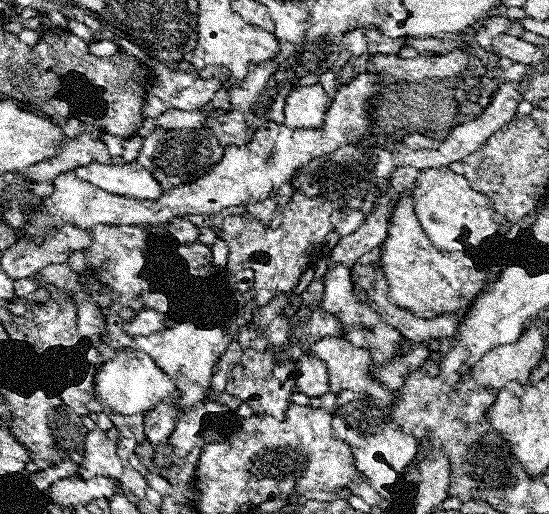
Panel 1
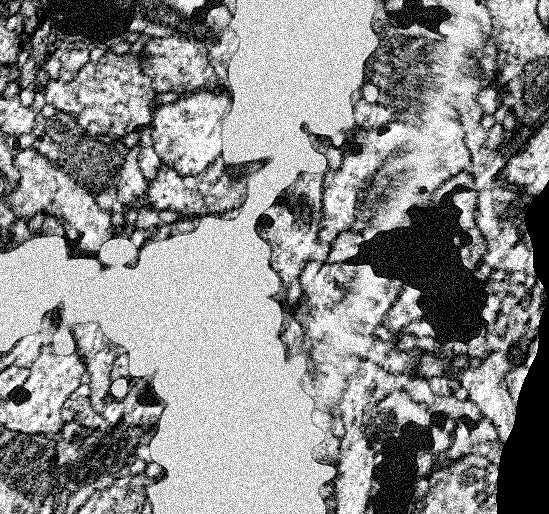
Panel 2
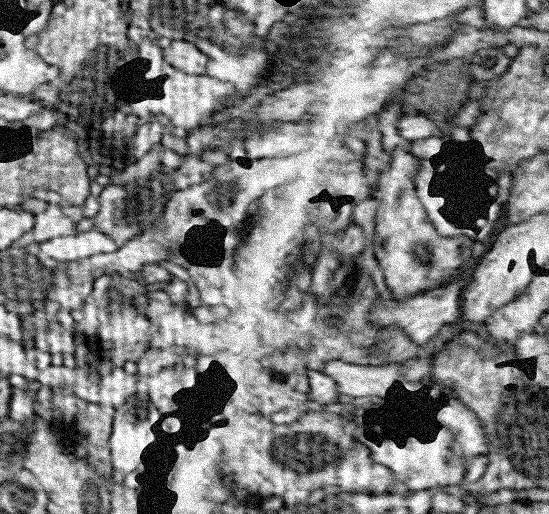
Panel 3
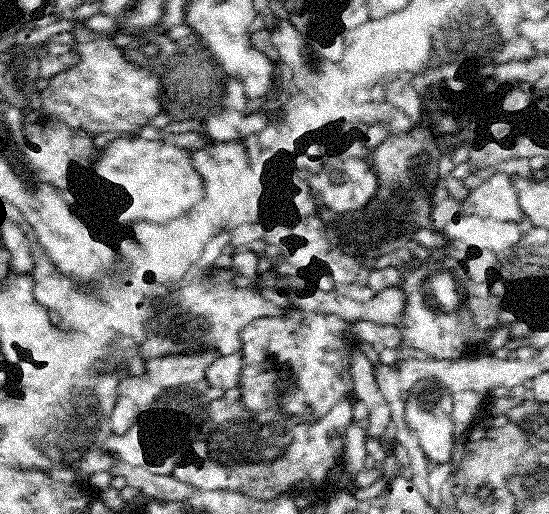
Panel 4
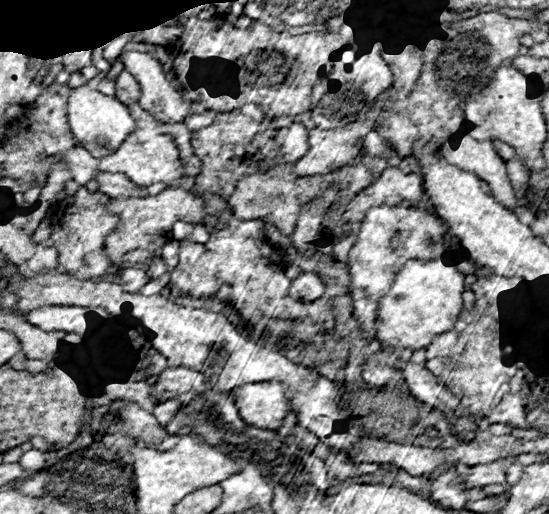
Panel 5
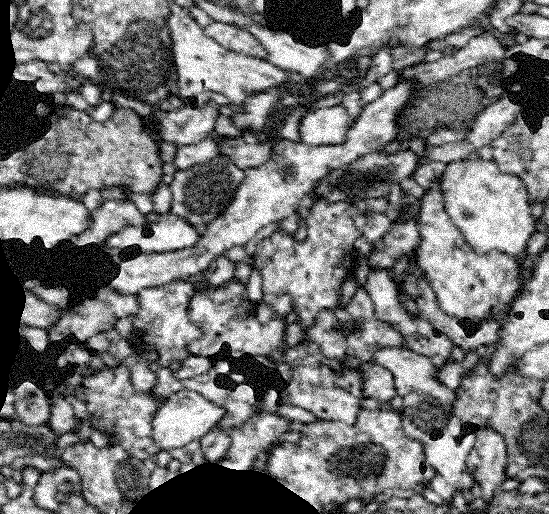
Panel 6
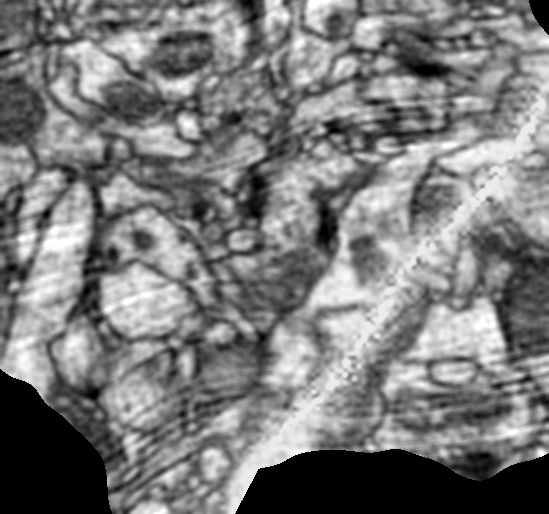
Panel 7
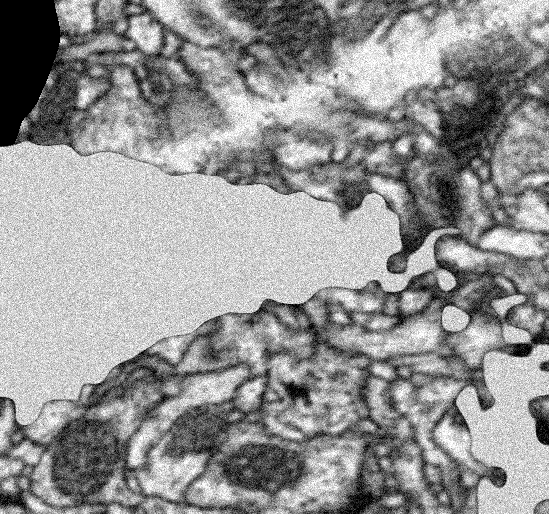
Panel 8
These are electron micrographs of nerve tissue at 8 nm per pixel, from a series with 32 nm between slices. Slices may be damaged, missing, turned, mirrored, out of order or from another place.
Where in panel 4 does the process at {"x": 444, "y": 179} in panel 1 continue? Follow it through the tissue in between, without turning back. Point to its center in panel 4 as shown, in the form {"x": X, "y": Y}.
{"x": 147, "y": 181}

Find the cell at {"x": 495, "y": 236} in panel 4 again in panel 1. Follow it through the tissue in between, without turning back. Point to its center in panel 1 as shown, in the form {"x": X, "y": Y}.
{"x": 133, "y": 182}

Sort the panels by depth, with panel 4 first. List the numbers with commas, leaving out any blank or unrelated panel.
4, 2, 8, 3, 7, 5, 6, 1

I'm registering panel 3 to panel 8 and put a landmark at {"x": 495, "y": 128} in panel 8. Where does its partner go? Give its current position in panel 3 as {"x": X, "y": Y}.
{"x": 84, "y": 152}

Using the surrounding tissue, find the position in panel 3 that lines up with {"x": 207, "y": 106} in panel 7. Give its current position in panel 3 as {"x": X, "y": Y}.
{"x": 294, "y": 397}

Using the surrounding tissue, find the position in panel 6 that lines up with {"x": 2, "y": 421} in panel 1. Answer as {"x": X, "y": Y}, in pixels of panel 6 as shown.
{"x": 72, "y": 487}

